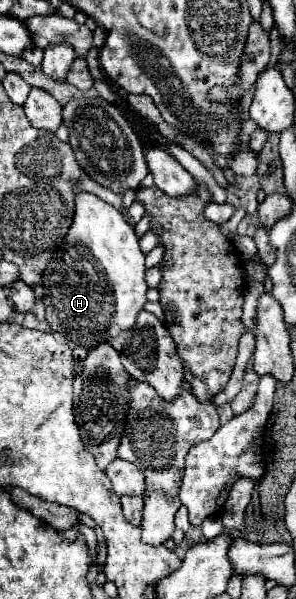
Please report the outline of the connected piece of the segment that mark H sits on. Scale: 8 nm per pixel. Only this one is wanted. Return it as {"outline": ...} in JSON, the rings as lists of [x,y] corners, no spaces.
{"outline":[[[79,192],[73,224],[43,274],[45,320],[53,332],[65,336],[71,344],[95,348],[135,326],[147,302],[145,270],[139,238],[123,214],[95,194]]]}

